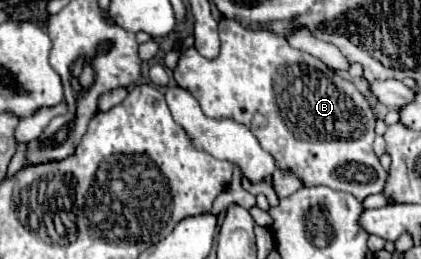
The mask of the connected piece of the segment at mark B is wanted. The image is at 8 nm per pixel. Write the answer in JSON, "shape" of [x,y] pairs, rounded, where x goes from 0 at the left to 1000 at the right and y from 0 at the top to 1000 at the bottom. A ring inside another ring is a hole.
{"shape":[[[523,81],[518,112],[527,181],[513,228],[470,212],[461,181],[432,189],[432,166],[413,174],[413,189],[428,197],[413,313],[470,382],[489,452],[546,452],[589,483],[618,537],[618,560],[651,598],[656,637],[703,668],[722,714],[774,714],[784,730],[836,745],[855,776],[912,737],[922,660],[912,660],[884,575],[893,452],[874,382],[846,344],[846,328],[812,305],[755,220],[689,181],[675,135],[656,135],[641,112],[584,112],[565,81]]]}

